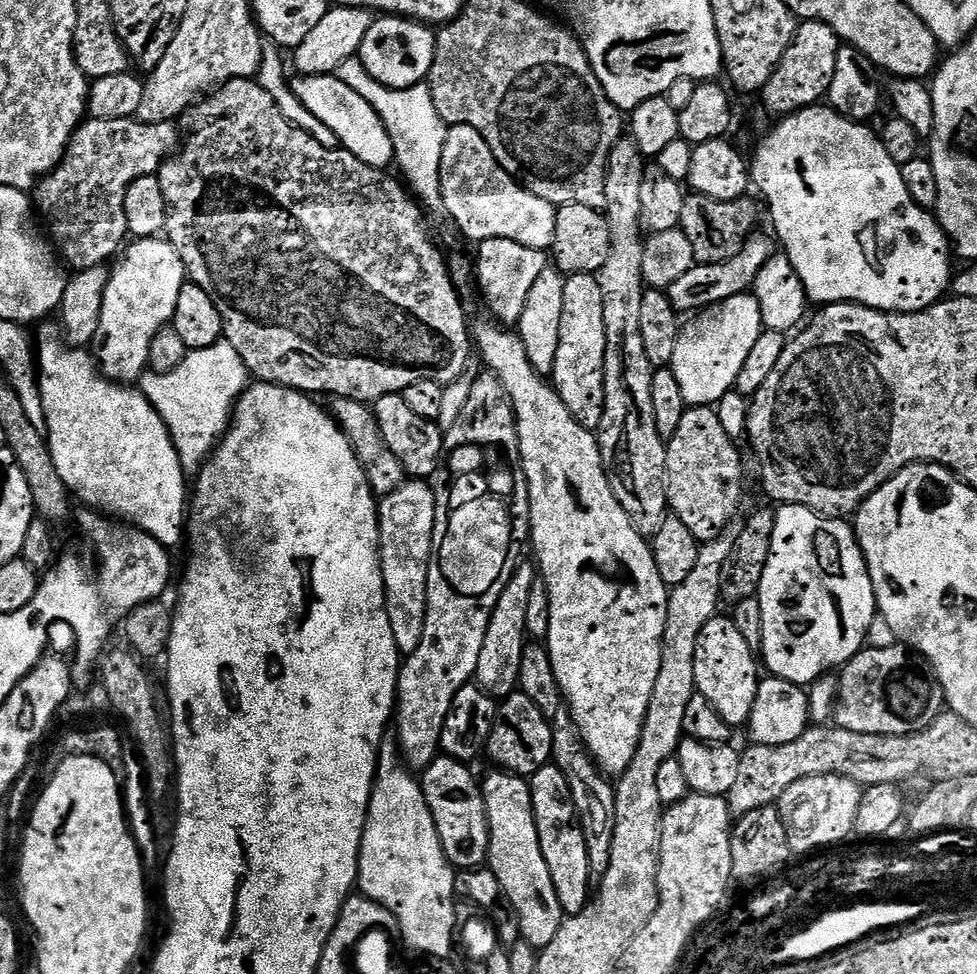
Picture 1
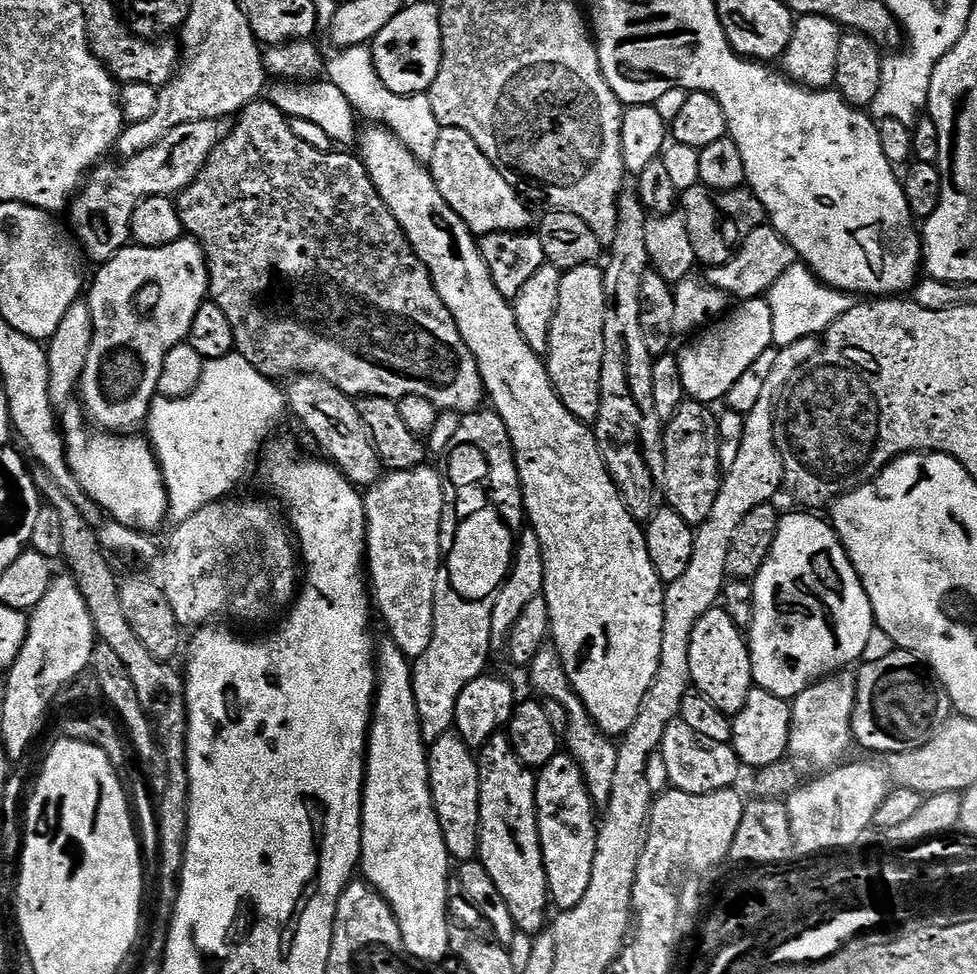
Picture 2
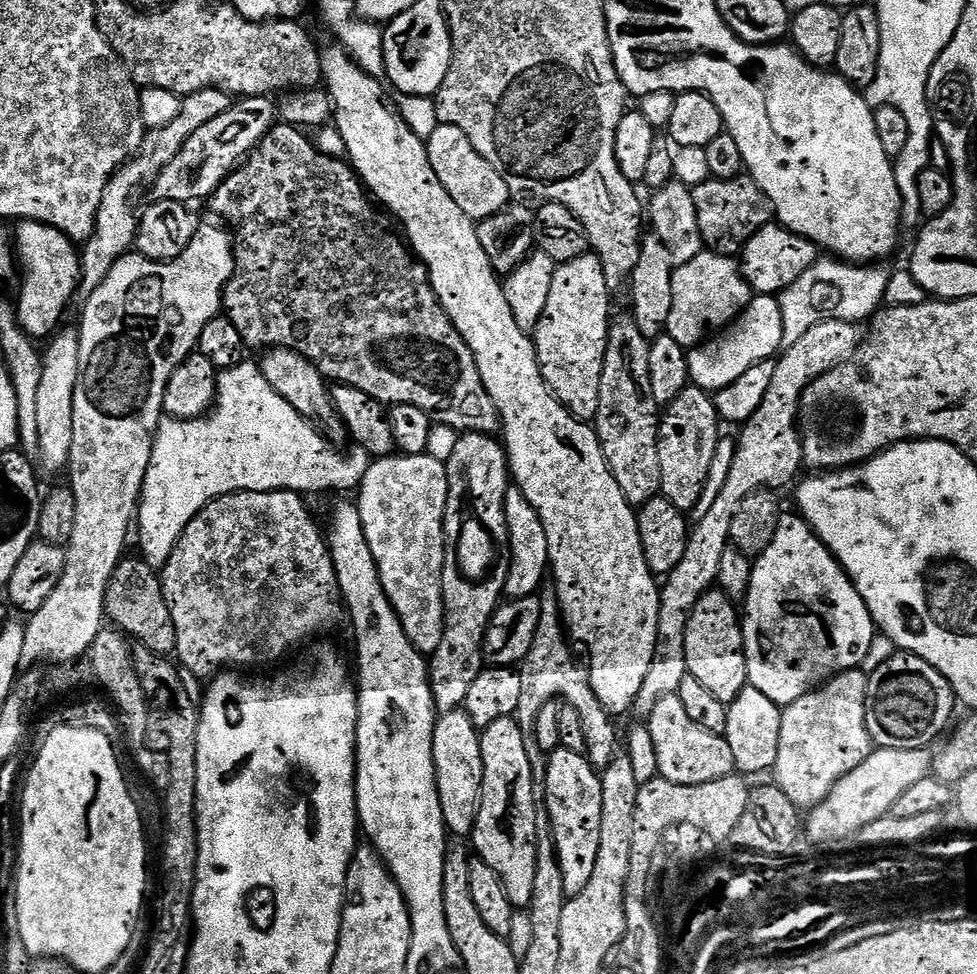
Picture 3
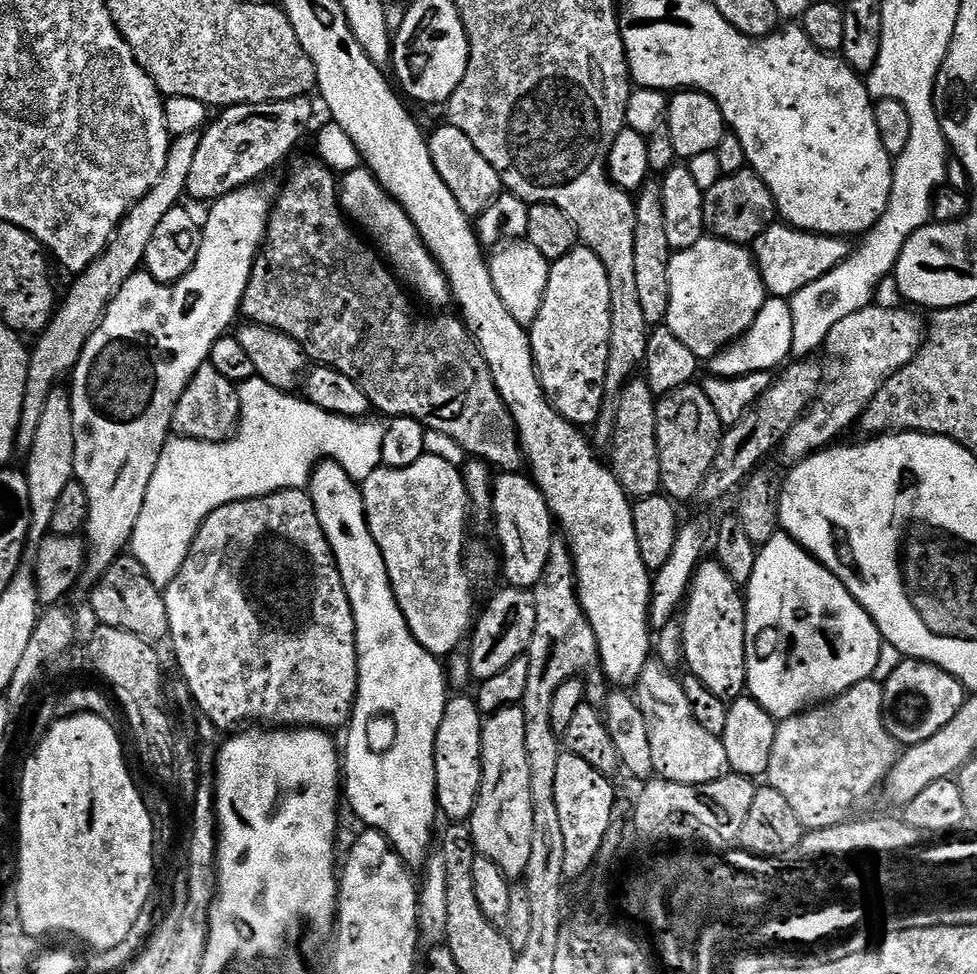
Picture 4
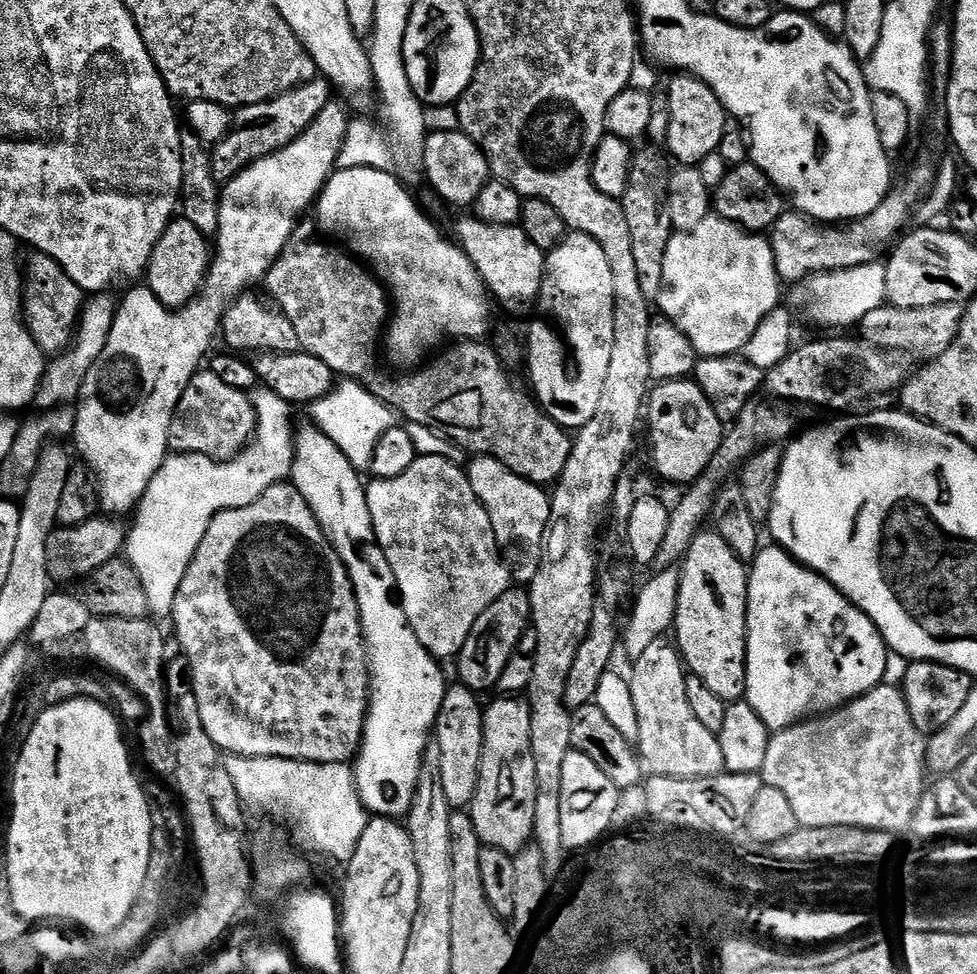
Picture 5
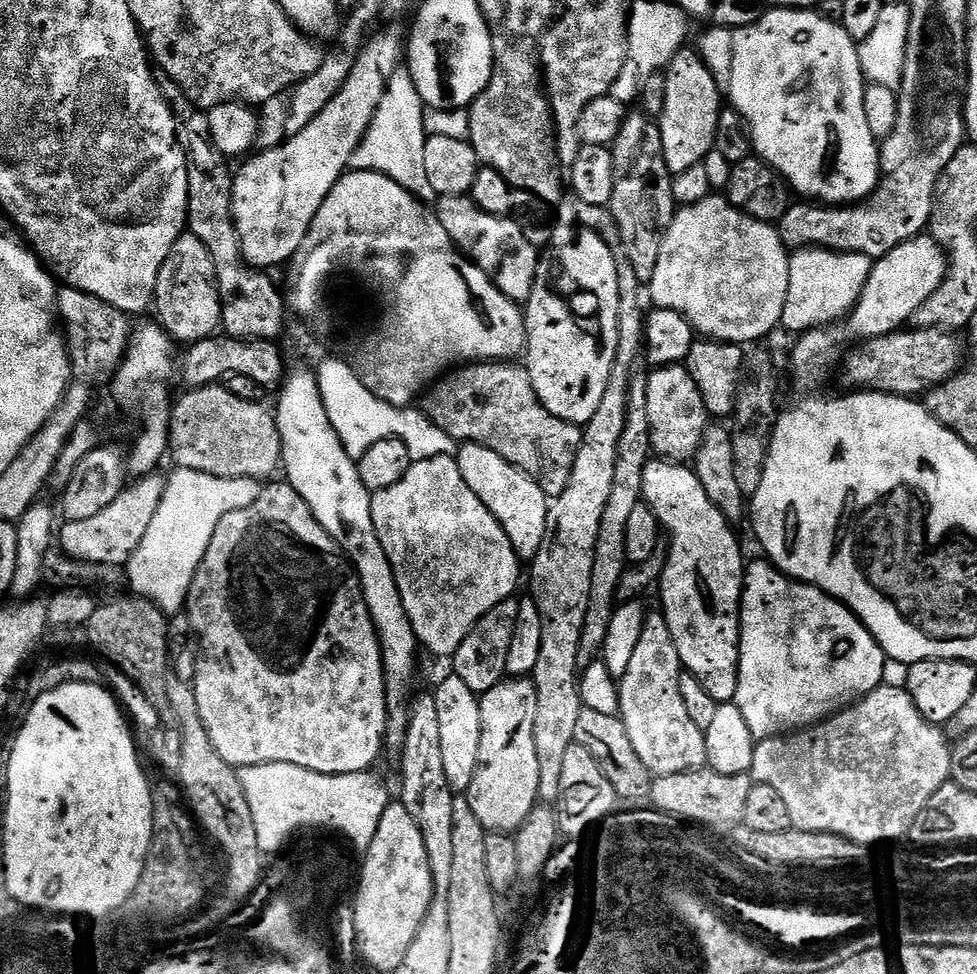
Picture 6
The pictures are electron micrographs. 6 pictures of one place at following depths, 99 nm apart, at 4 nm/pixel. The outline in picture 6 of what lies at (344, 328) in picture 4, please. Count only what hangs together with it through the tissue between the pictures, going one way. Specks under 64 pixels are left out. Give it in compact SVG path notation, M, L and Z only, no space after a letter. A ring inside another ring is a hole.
M473 362L449 371L447 375L432 385L428 396L426 415L450 438L466 444L481 444L494 454L506 458L516 468L521 468L549 498L555 498L566 490L574 470L574 460L582 446L584 433L581 425L571 424L546 410L530 382L527 367L516 365L516 362Z

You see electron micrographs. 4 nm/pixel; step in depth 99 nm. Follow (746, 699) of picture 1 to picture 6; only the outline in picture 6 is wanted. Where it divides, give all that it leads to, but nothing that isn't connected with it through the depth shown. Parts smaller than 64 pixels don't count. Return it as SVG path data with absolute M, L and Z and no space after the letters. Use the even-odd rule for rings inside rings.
M653 458L648 461L644 475L643 503L654 510L661 529L672 535L672 550L668 553L664 572L658 581L660 604L665 622L670 626L674 646L678 646L681 665L692 672L706 686L710 698L721 704L735 701L740 681L740 601L744 598L746 559L740 540L732 533L733 525L710 502L695 471L680 462Z

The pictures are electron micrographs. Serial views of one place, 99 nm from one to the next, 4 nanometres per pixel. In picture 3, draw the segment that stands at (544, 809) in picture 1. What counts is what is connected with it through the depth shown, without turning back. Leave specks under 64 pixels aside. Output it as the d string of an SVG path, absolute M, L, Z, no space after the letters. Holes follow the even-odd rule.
M557 746L551 749L548 770L542 790L548 798L548 814L552 818L550 834L556 846L562 870L564 891L569 897L586 890L586 882L594 874L602 834L603 792L601 773L592 767L583 751Z

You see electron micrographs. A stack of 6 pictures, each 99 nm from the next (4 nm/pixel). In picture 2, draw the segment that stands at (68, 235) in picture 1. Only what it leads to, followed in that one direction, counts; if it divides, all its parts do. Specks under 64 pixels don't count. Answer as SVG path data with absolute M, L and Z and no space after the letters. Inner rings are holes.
M220 120L183 124L170 130L170 134L166 134L166 138L158 141L153 148L127 157L121 168L104 162L92 169L86 183L70 204L71 231L79 247L88 251L90 259L103 262L129 247L132 240L132 215L147 196L172 198L189 188L206 166L212 151L224 139L226 128L222 125Z

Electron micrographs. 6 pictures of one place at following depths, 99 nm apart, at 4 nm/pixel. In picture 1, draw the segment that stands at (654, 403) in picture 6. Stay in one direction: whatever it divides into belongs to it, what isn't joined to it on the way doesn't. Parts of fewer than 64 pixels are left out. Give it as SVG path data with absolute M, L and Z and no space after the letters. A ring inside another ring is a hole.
M692 406L682 414L682 423L678 430L666 442L668 461L664 475L668 485L668 507L671 515L680 519L685 526L690 526L690 534L701 542L716 540L729 531L732 519L740 508L740 499L744 492L744 468L740 465L740 452L735 448L734 440L727 436L719 422L717 409L712 406Z

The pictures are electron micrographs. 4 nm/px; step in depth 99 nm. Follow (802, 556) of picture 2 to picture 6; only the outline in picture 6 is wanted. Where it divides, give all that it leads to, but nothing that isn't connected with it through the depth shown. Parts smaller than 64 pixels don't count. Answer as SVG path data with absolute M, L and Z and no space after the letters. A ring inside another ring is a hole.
M764 558L759 559L753 564L751 561L744 574L744 598L740 601L740 681L734 701L742 710L742 718L746 718L746 724L750 726L752 737L758 742L823 724L836 713L844 711L858 700L863 700L874 689L884 684L886 663L884 650L880 643L868 633L868 627L856 617L855 612L850 611L845 604L841 604L832 596L828 596L821 588L815 588L812 584L802 584L799 580L791 580L775 564Z

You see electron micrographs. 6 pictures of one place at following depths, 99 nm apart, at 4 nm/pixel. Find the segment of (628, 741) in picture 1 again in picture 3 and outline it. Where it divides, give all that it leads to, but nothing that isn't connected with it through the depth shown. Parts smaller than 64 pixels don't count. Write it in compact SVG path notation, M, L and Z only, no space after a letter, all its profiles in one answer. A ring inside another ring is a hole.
M343 47L323 49L320 71L323 83L328 83L326 91L334 105L334 127L344 140L347 159L365 189L377 201L380 199L393 217L396 215L404 223L403 235L411 251L428 269L428 279L432 281L440 305L476 356L484 389L500 412L502 443L511 479L536 508L546 530L550 576L556 579L554 591L563 623L592 655L588 672L586 668L586 679L598 702L602 702L604 709L613 717L620 718L623 712L631 713L632 704L638 698L638 690L642 690L642 682L646 682L646 674L654 658L660 609L660 588L657 577L653 576L650 566L646 566L642 538L638 534L637 509L628 501L626 494L622 494L622 486L618 486L606 462L595 427L577 416L571 416L548 389L548 383L540 373L540 363L536 361L533 337L518 326L510 310L505 285L492 269L490 258L486 258L482 242L478 242L476 224L465 214L462 206L450 198L434 166L430 166L427 143L404 121L397 105L388 101L381 81L369 72L363 72Z

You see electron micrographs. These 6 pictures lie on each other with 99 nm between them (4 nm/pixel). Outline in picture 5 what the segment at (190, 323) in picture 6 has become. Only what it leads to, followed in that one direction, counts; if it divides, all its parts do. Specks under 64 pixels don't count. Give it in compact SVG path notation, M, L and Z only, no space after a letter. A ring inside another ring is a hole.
M173 219L168 229L162 234L158 246L154 246L146 273L147 287L170 309L184 307L200 295L204 280L208 276L210 263L210 240L194 227L189 220Z

